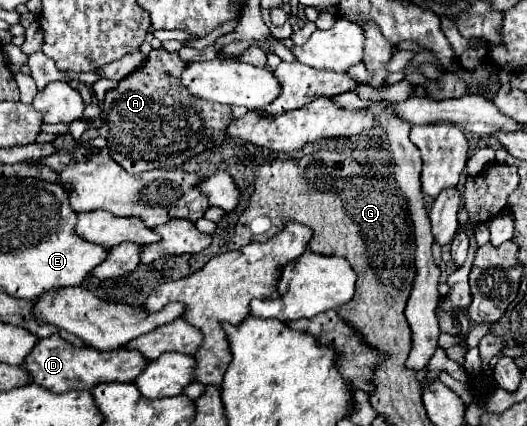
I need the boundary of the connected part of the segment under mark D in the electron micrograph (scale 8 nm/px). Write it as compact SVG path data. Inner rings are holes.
M57 334L49 338L41 338L33 350L27 354L23 368L33 384L39 384L51 392L69 392L69 390L91 390L101 382L131 382L141 374L147 360L137 350L117 348L117 350L95 350L95 348L79 348Z

